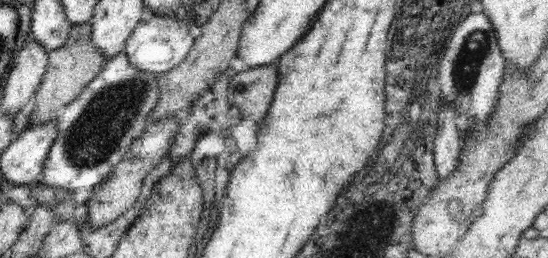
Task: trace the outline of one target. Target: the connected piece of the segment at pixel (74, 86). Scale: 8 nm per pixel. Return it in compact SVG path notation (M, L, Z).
M90 21L72 26L66 43L49 52L45 74L32 99L33 109L27 127L57 119L58 109L72 103L72 100L76 99L76 96L80 95L80 92L84 91L84 88L100 73L108 59L110 57L104 55L103 51L99 51L93 43Z

